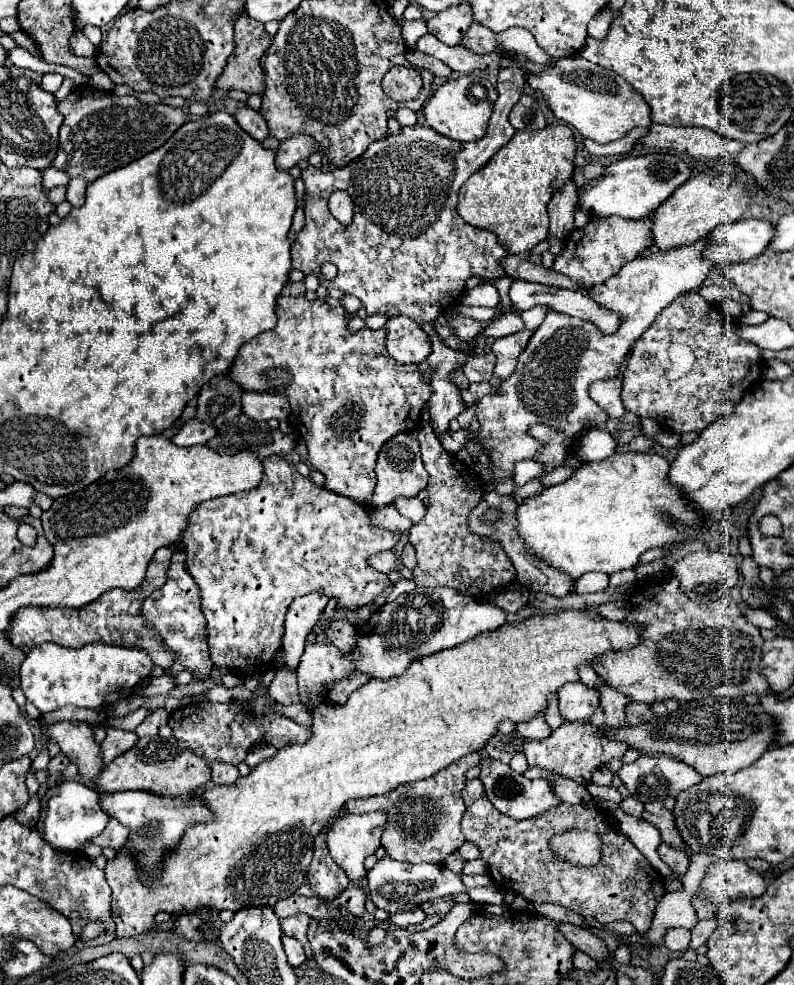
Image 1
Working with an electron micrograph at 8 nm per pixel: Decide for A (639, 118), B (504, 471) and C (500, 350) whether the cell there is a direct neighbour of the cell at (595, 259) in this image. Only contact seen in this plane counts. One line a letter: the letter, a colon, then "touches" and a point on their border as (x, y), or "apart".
A: apart
B: touches (616, 272)
C: apart

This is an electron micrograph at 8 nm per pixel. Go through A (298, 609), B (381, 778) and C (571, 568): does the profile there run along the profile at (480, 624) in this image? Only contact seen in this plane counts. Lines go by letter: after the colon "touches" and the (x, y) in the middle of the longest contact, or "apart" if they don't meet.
A: touches (300, 656)
B: touches (437, 652)
C: apart

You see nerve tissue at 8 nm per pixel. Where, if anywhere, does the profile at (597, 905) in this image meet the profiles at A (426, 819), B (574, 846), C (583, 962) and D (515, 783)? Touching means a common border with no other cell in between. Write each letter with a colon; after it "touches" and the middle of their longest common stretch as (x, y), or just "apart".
A: touches (464, 812)
B: touches (568, 860)
C: apart
D: touches (507, 814)

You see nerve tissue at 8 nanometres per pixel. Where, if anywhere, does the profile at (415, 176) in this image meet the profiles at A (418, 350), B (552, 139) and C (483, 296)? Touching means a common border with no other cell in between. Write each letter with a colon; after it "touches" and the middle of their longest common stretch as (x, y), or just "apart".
A: touches (407, 318)
B: touches (457, 200)
C: touches (462, 295)

